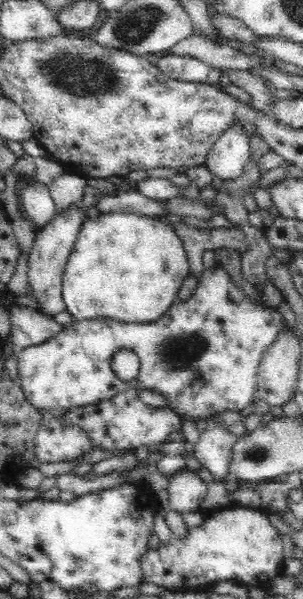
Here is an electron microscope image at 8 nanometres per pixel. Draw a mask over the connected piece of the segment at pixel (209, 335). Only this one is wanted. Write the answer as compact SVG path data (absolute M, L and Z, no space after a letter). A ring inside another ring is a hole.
M221 264L205 271L188 301L177 299L171 308L155 322L121 323L109 318L74 321L56 337L38 345L17 349L19 385L27 402L39 412L49 409L69 410L113 398L127 389L156 390L168 398L168 407L181 417L203 418L221 410L243 410L254 398L257 374L263 353L275 342L277 335L287 327L277 307L267 307L252 299L235 284ZM121 349L132 350L140 360L139 375L127 382L113 373L113 353Z

